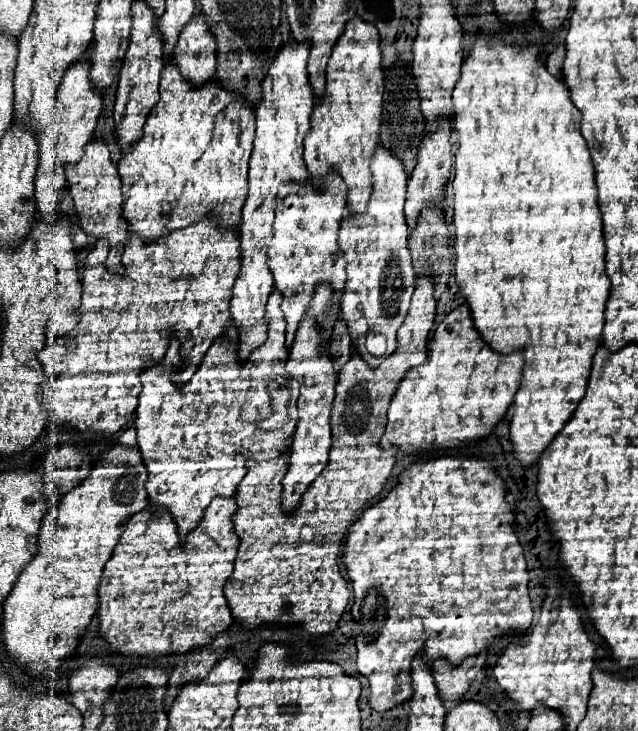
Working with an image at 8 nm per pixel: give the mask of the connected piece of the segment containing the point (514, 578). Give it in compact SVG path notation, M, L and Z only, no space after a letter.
M441 456L441 458L429 458L427 462L419 462L409 466L401 478L399 484L389 492L385 500L379 504L371 506L365 510L357 522L349 528L347 540L345 540L345 550L341 554L341 560L347 570L347 578L353 584L353 622L359 626L355 628L355 646L357 646L357 672L369 680L371 696L369 696L369 706L377 712L391 710L411 698L411 660L421 654L423 662L433 662L437 658L445 658L451 666L461 666L461 662L469 656L477 656L483 650L487 650L497 636L505 634L525 634L525 630L533 622L533 608L529 597L528 583L529 575L527 562L523 556L523 548L515 536L513 522L515 516L509 510L509 504L505 500L505 490L503 490L503 480L495 474L491 468L489 460L481 458L465 458L465 456Z

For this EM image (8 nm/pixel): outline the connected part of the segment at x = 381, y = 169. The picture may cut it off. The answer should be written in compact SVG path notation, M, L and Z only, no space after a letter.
M383 146L377 148L371 162L373 192L365 214L349 216L341 222L339 250L347 262L347 284L341 296L341 318L345 320L353 348L359 356L367 356L363 336L371 330L383 332L389 340L389 354L397 350L397 330L405 320L411 296L415 292L415 270L407 248L409 228L405 226L403 204L407 178L403 164Z

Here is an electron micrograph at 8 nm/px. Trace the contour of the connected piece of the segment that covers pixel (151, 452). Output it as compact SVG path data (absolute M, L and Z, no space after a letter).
M271 294L267 302L267 320L269 320L269 338L267 342L257 348L251 354L251 360L241 364L237 360L235 350L227 348L231 342L223 336L219 338L205 354L205 360L193 374L191 382L185 386L173 384L173 374L179 370L179 342L171 338L171 346L165 354L165 360L141 374L141 392L139 392L139 406L137 406L137 418L135 418L135 430L137 430L137 448L141 452L143 464L147 468L149 480L145 484L149 494L149 506L151 510L169 510L171 518L177 524L179 540L185 542L185 536L199 524L199 520L205 514L205 508L215 496L229 498L235 494L239 482L243 476L229 476L231 468L229 462L243 456L243 442L245 440L265 440L265 430L255 428L257 422L263 422L271 416L271 390L275 388L293 388L293 382L283 376L283 362L287 360L285 350L285 320L279 304L279 294Z

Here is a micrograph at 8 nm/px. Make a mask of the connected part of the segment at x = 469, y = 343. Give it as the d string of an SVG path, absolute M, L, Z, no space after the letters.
M467 304L455 308L447 318L437 326L435 336L429 340L427 358L421 366L407 372L405 380L401 380L397 394L391 400L387 414L387 430L381 436L381 448L399 448L403 456L423 456L439 450L451 448L467 448L471 442L483 440L491 434L491 430L503 420L507 408L513 402L515 388L519 390L523 372L523 354L513 352L503 356L489 348L489 344L479 338L479 332L473 328L471 312Z

